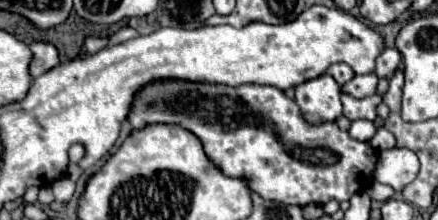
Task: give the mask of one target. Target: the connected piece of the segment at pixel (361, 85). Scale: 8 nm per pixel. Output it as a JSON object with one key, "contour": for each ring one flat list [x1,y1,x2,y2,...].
{"contour":[[367,73,367,75,355,75,341,89,345,93,351,93,353,97,369,97,369,95,375,93,375,87,377,87,377,75,375,73]]}

